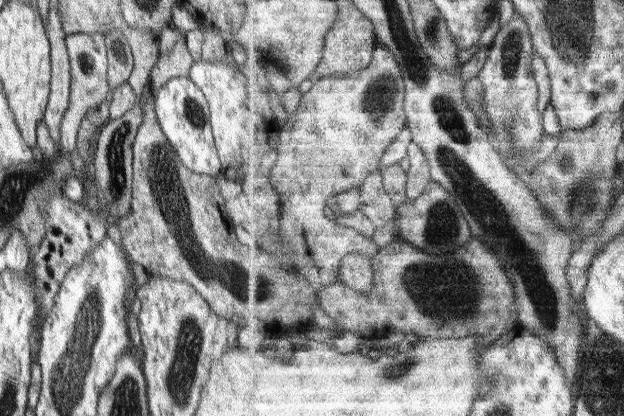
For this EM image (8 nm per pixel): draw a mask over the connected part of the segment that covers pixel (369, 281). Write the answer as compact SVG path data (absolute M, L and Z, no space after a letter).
M361 253L345 257L340 281L345 281L351 289L370 293L376 285L375 261Z

